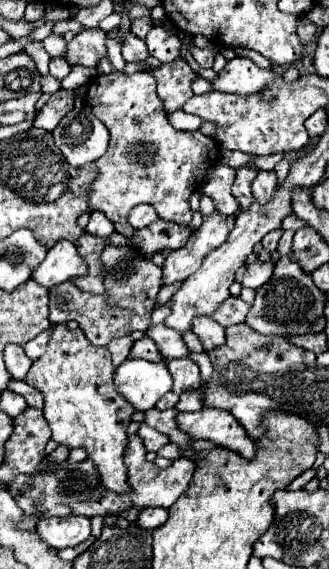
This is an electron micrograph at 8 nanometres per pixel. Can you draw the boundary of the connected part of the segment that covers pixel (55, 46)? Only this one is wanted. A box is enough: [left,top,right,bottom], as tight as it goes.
[43,34,67,57]

